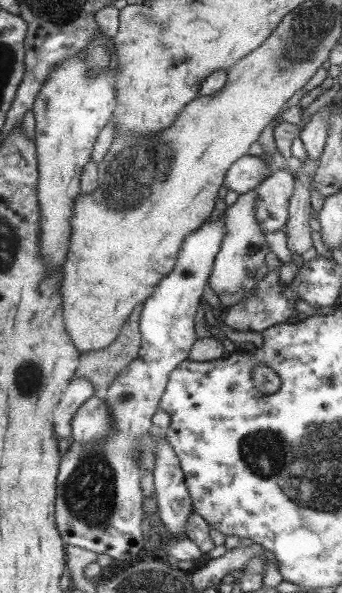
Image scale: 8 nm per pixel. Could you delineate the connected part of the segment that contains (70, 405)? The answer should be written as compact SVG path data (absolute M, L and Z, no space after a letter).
M78 378L72 379L72 382L62 392L61 399L54 411L54 428L59 439L70 441L71 436L71 418L79 411L81 404L90 398L95 392L93 384L88 380Z

